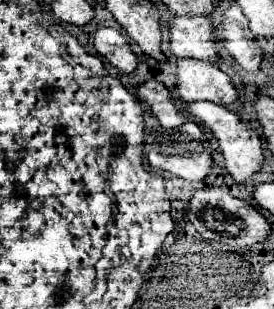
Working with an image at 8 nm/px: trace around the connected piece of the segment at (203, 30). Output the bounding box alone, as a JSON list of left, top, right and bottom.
[171,18,219,64]

